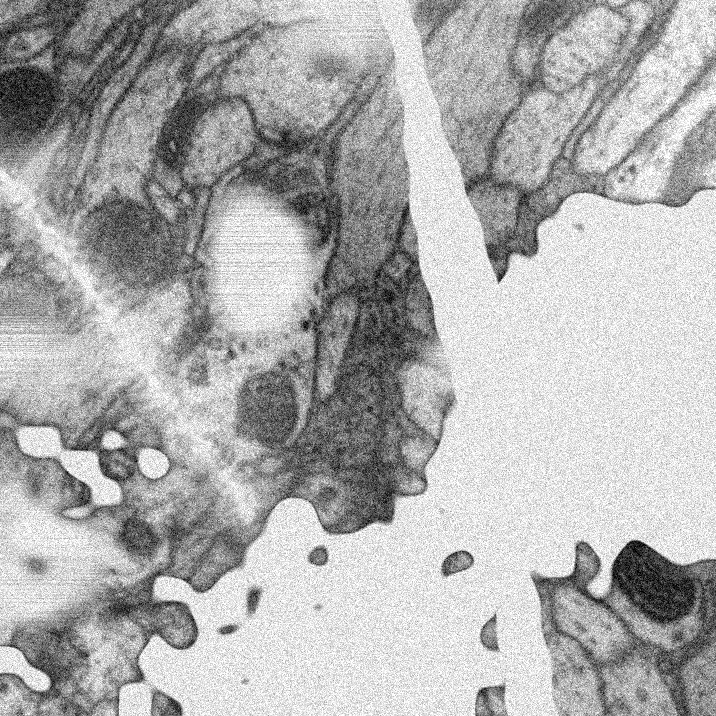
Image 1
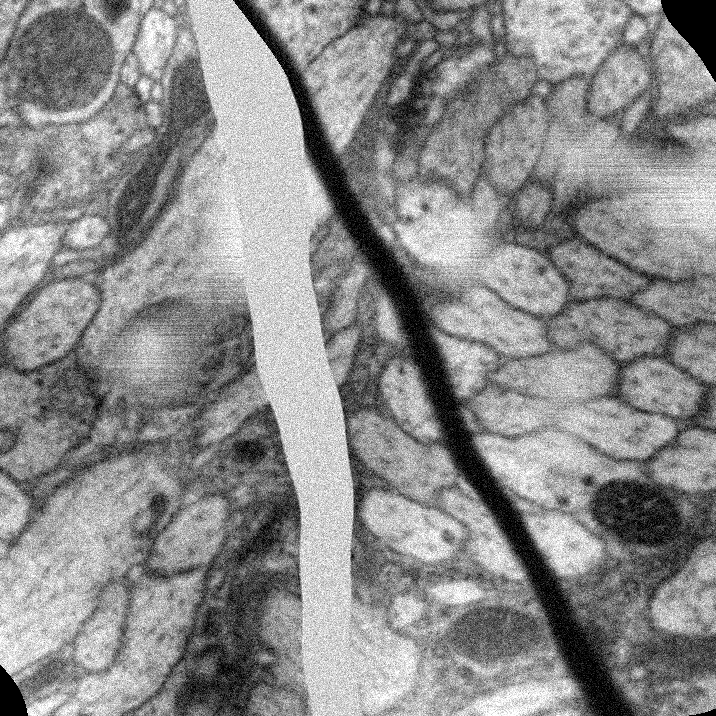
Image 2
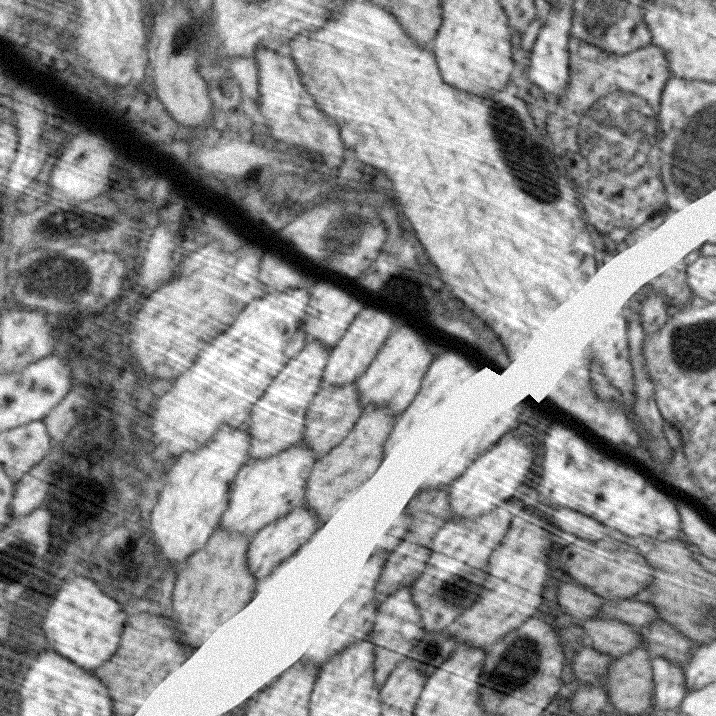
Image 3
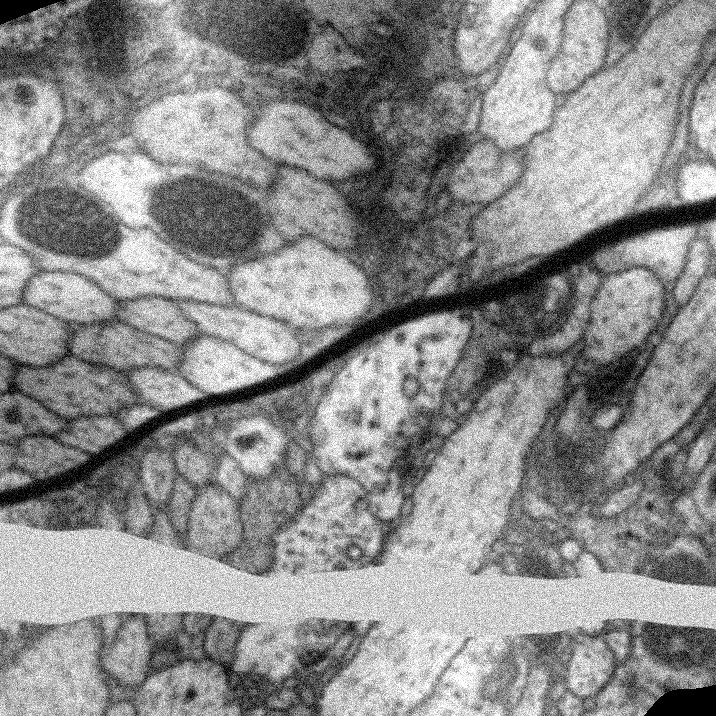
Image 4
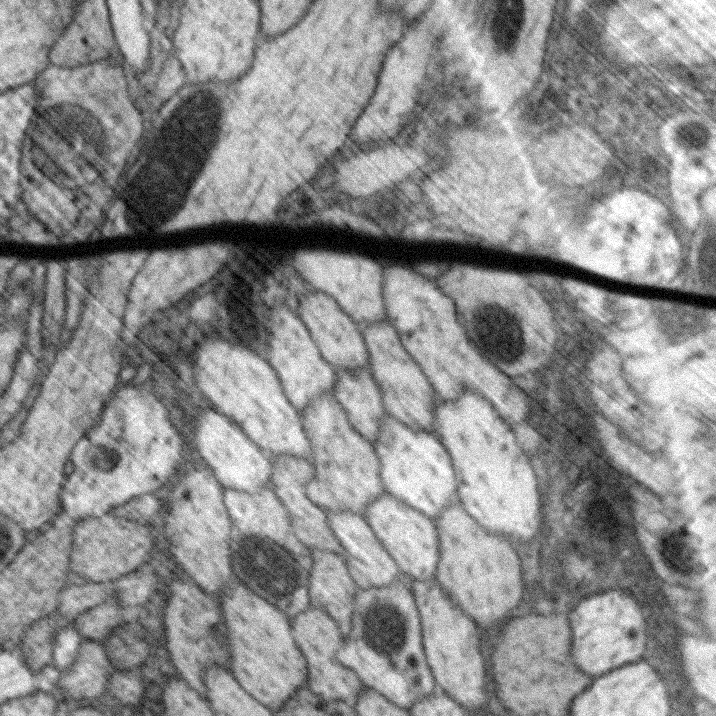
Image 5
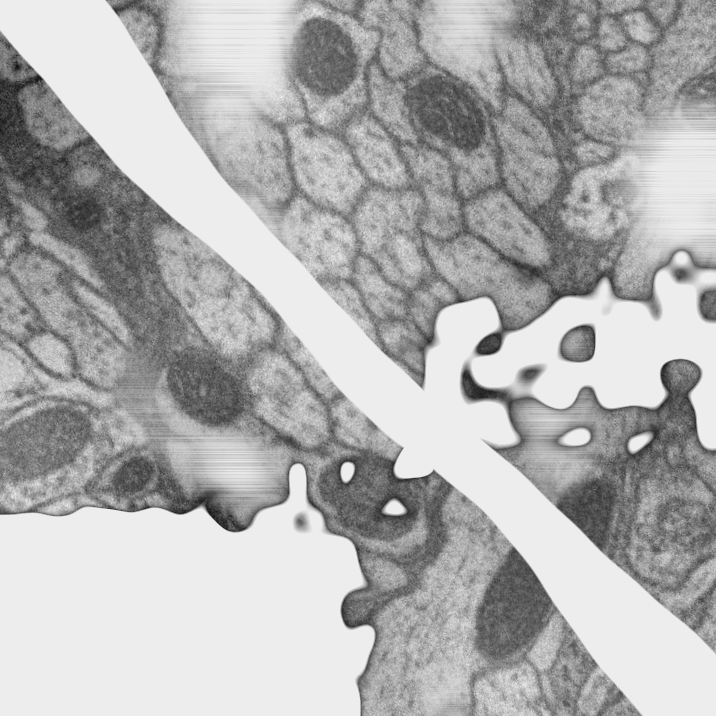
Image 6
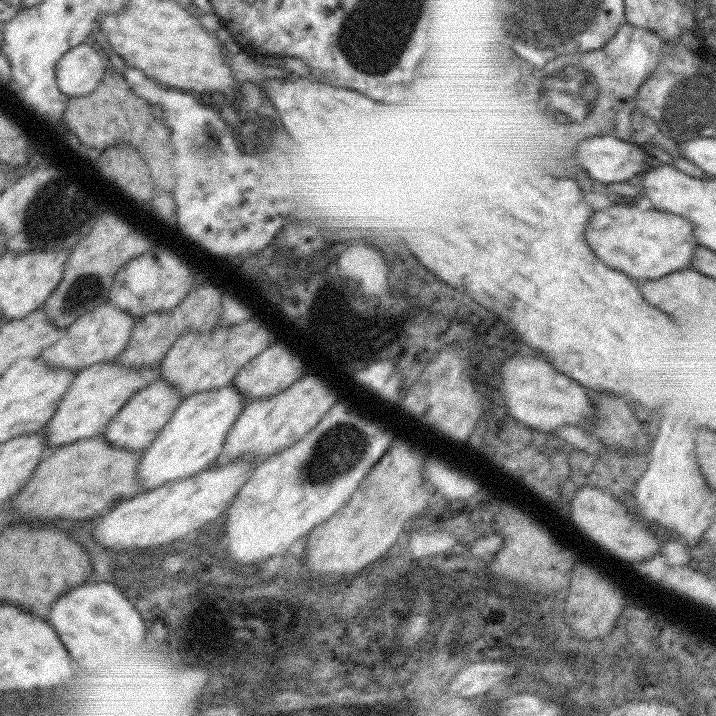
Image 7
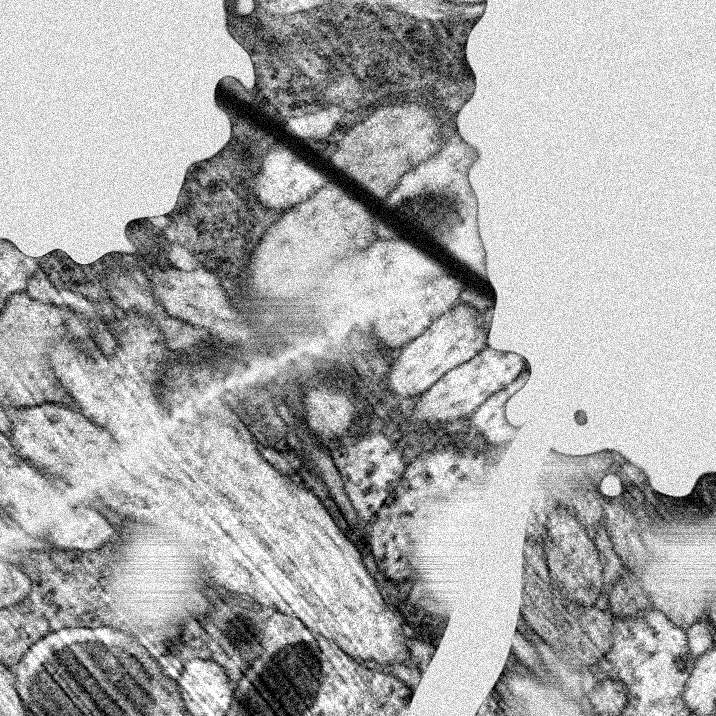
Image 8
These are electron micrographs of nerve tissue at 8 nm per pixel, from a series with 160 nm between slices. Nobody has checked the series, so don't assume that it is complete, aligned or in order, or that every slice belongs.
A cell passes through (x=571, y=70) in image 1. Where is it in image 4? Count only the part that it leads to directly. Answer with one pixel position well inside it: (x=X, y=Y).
(x=586, y=43)

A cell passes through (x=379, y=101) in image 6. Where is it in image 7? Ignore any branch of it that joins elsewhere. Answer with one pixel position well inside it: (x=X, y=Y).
(x=104, y=331)

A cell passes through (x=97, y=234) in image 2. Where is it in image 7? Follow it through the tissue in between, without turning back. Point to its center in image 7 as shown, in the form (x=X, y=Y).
(x=609, y=158)

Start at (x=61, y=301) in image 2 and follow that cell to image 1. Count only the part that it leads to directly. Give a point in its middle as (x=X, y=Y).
(x=222, y=134)

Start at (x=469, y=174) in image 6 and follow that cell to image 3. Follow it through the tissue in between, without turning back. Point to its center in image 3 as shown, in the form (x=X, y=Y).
(x=459, y=569)

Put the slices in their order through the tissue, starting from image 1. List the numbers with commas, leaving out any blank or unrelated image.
1, 4, 2, 8, 7, 3, 5, 6

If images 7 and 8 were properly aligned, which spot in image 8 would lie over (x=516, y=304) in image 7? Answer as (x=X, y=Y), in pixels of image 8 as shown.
(x=184, y=390)

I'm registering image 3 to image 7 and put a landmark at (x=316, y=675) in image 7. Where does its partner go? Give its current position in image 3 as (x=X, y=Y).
(x=17, y=366)

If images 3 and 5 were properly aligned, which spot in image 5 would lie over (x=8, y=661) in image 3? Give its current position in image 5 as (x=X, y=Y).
(x=699, y=653)

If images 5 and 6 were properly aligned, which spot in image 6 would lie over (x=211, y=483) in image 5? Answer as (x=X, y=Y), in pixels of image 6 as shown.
(x=502, y=181)

